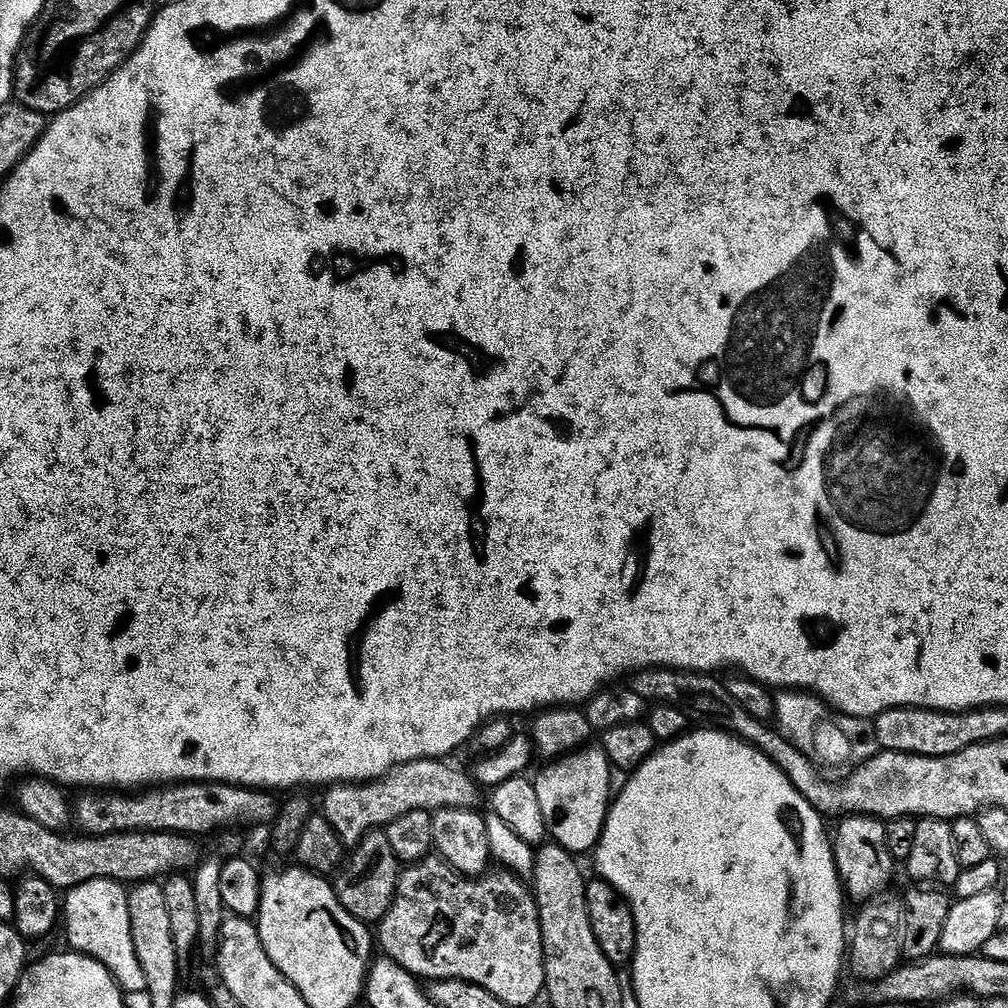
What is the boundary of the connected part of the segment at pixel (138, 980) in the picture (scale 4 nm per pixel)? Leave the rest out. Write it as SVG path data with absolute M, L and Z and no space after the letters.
M112 878L91 879L69 889L62 900L62 922L73 951L106 965L122 992L127 995L147 991L146 976L134 950L129 914L129 891Z

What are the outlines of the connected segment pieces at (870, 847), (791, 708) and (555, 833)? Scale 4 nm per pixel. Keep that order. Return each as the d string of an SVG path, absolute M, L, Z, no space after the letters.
M848 814L839 821L834 832L832 853L836 856L836 869L842 878L847 895L859 902L876 899L887 893L892 882L894 861L890 854L890 846L886 842L888 825L878 816L857 816Z
M780 690L775 693L775 727L802 755L817 765L827 760L845 760L859 766L877 755L876 730L873 721L858 716L845 716L825 704L819 696L803 690Z
M585 746L579 748L576 752L570 752L566 756L561 756L551 762L545 763L543 766L544 769L541 770L537 776L534 776L534 783L536 786L536 793L538 794L538 806L542 806L542 818L544 819L544 827L546 829L547 835L551 837L553 841L557 844L561 844L567 852L573 854L581 854L580 852L588 852L591 853L593 849L595 849L596 843L600 840L600 835L602 834L602 830L604 829L604 823L606 822L606 818L608 817L608 810L610 807L610 801L614 796L614 788L612 792L612 775L614 775L614 769L610 761L608 761L608 756L604 753L603 747L596 746L596 748L592 748L593 746Z

